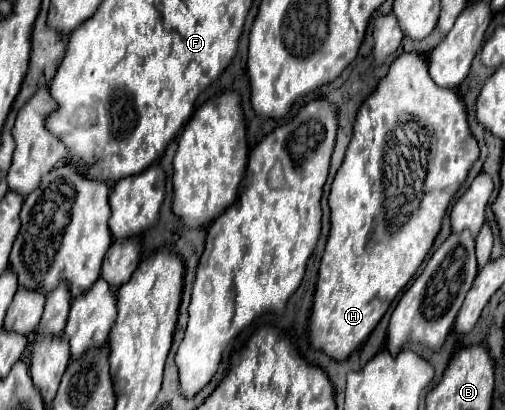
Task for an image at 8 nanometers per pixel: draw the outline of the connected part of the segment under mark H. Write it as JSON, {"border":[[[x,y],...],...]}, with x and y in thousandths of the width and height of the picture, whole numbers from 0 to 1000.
{"border":[[[798,129],[790,134],[774,163],[770,178],[750,198],[743,227],[715,256],[711,276],[707,276],[707,295],[699,310],[699,339],[687,359],[683,388],[659,437],[659,456],[655,456],[655,476],[651,476],[651,505],[655,505],[655,568],[651,568],[651,588],[644,602],[644,617],[636,627],[636,671],[628,680],[628,705],[624,705],[624,729],[620,729],[620,754],[616,754],[616,778],[612,778],[612,807],[616,807],[616,846],[632,851],[640,861],[648,861],[651,871],[679,880],[687,876],[711,841],[719,841],[719,832],[731,822],[731,812],[743,802],[743,793],[750,788],[750,778],[762,768],[762,759],[770,754],[770,744],[778,739],[778,729],[786,724],[786,715],[810,690],[810,680],[826,666],[830,646],[842,637],[869,559],[873,559],[873,539],[877,524],[893,495],[893,485],[901,480],[901,471],[909,466],[909,456],[917,451],[933,402],[941,398],[941,388],[949,383],[949,354],[937,339],[929,305],[925,305],[925,271],[921,256],[913,246],[913,237],[905,232],[901,217],[873,217],[857,202],[857,193],[846,178],[846,149],[826,134],[826,129]]]}

